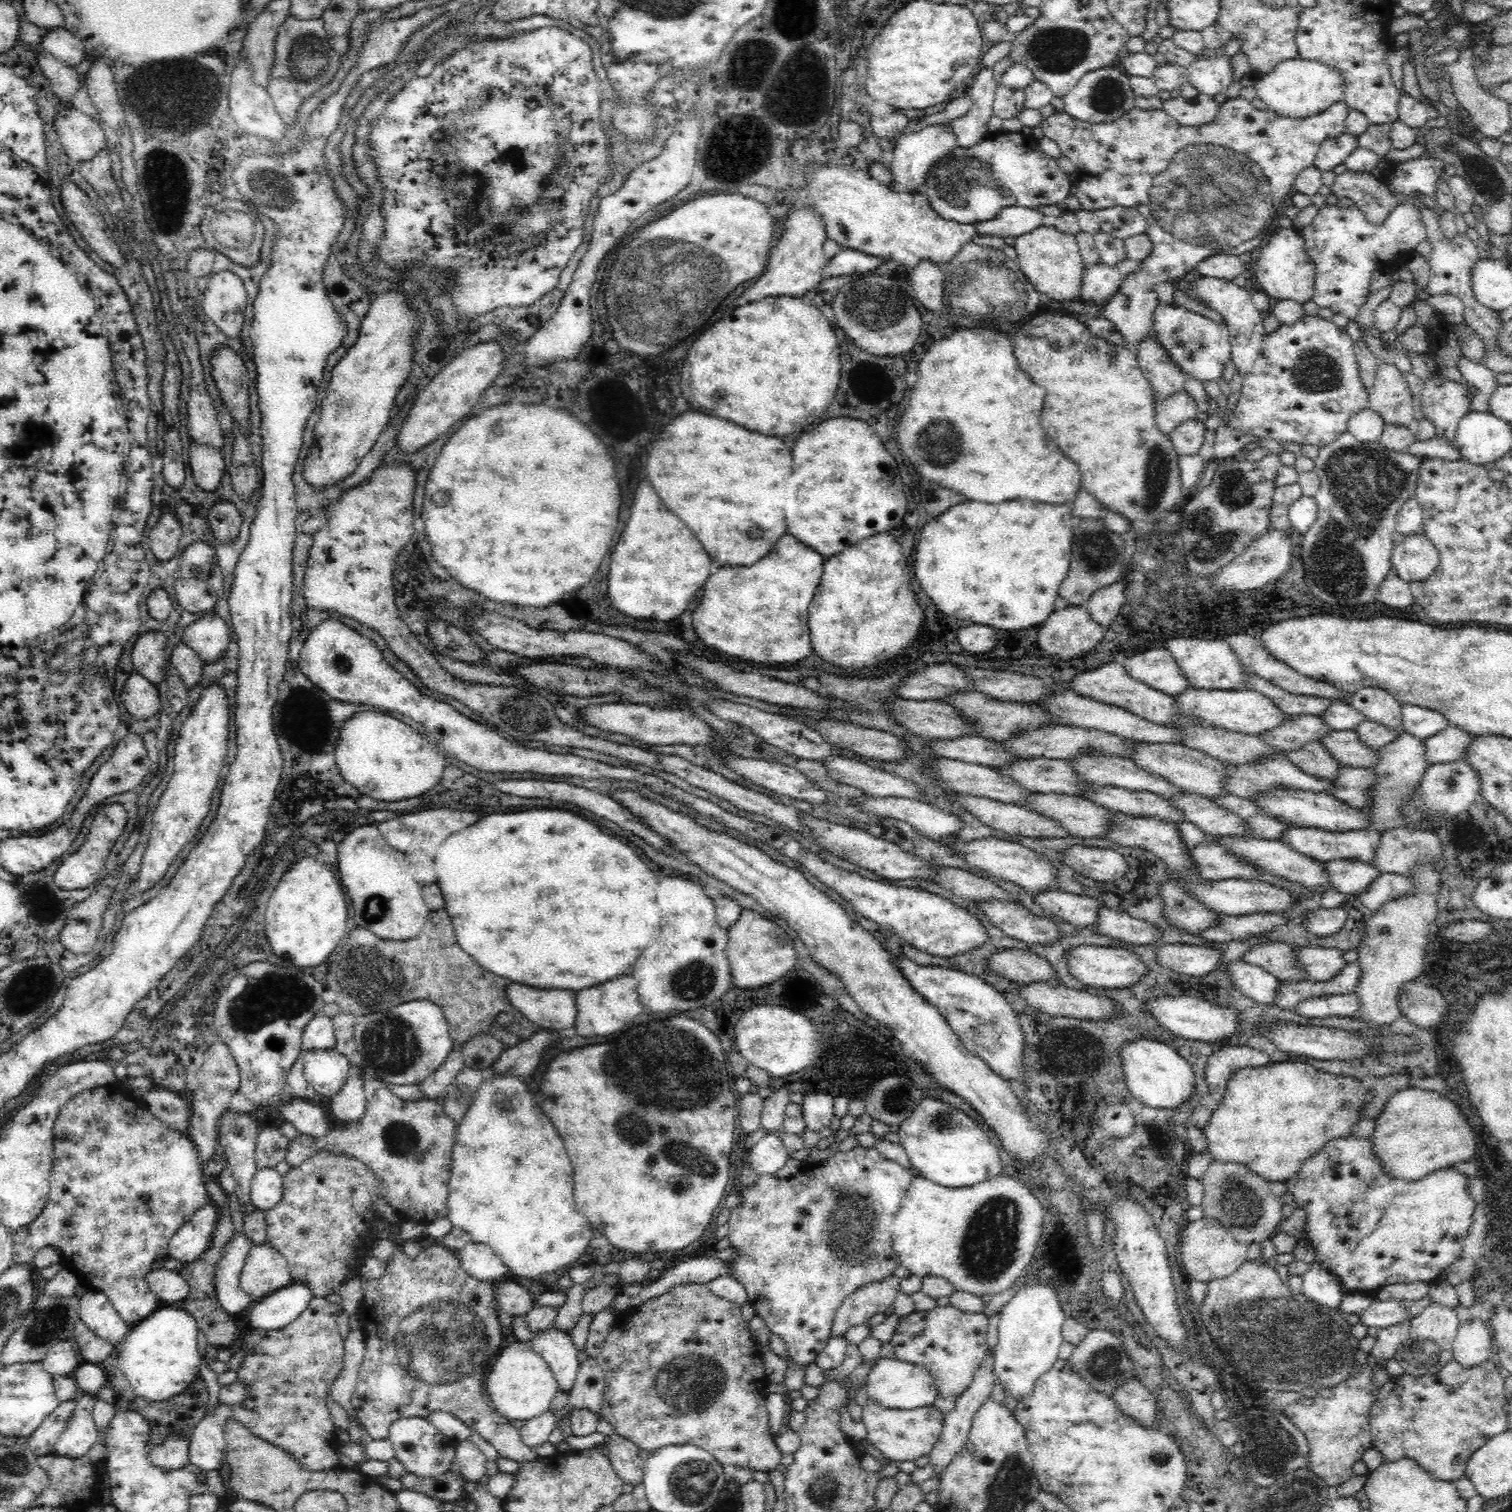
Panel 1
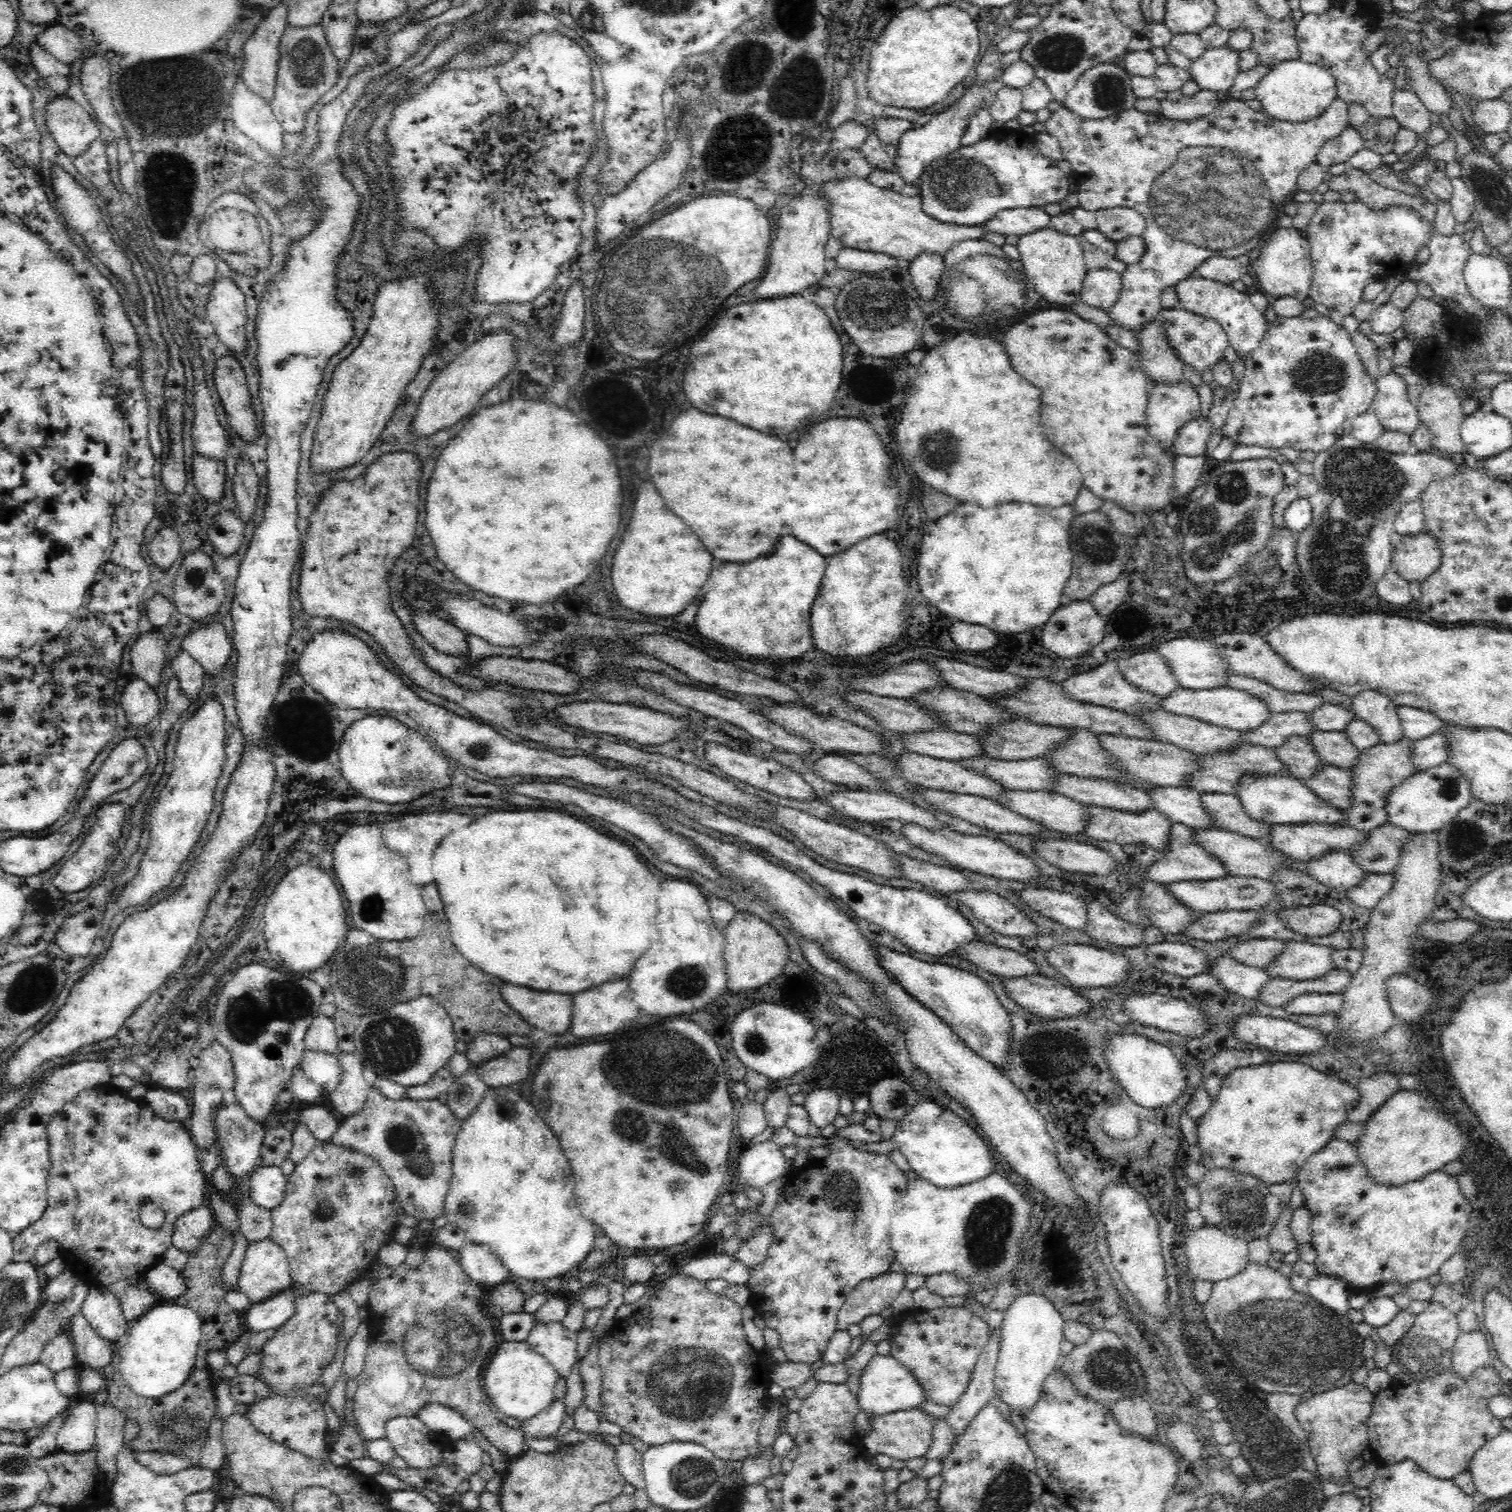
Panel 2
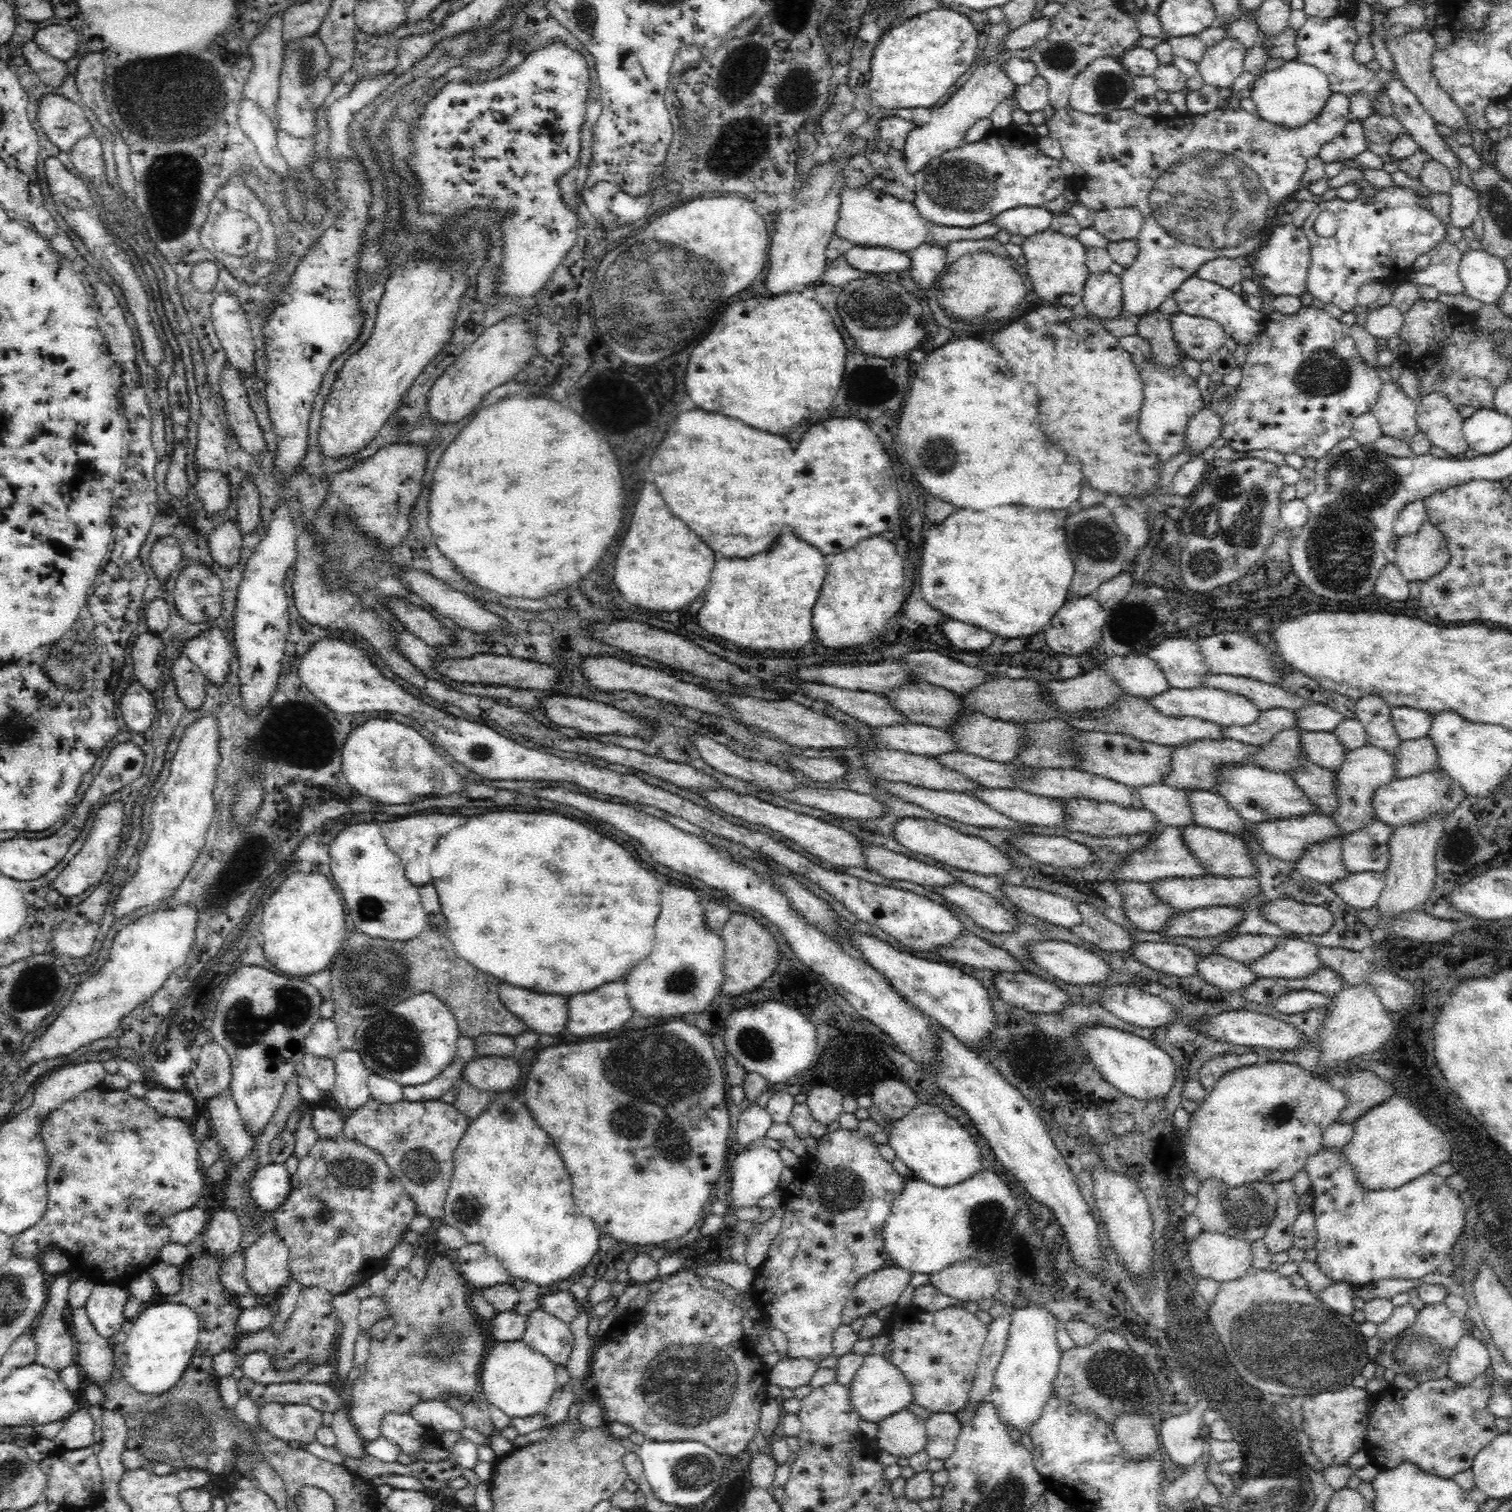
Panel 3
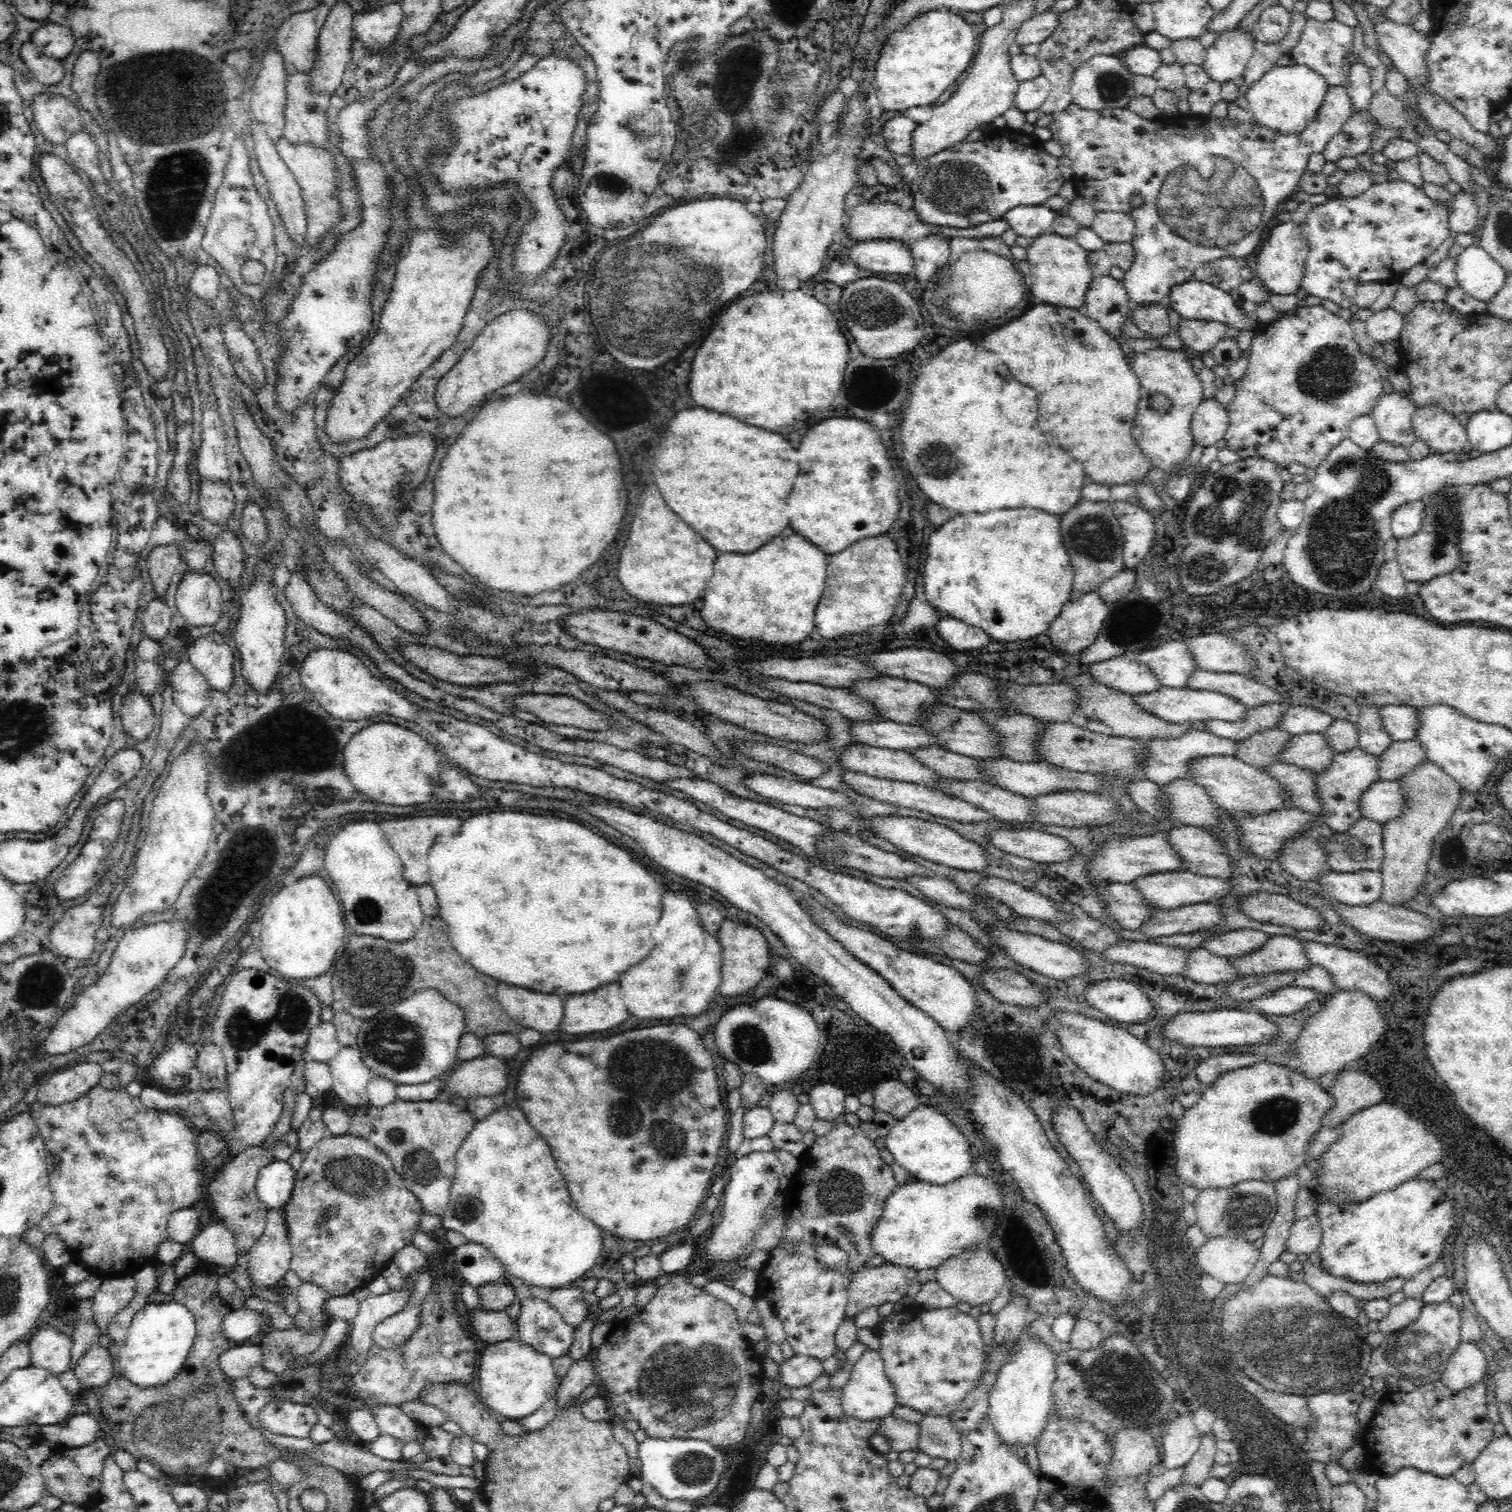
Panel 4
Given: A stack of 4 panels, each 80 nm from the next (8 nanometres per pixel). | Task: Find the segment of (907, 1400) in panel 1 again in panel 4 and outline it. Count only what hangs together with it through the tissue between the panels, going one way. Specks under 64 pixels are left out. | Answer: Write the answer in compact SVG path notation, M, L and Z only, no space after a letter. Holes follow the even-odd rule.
M866 1348L860 1360L853 1366L850 1376L840 1390L840 1405L845 1414L861 1422L888 1417L896 1404L896 1394L892 1382L884 1374L884 1363L878 1351Z

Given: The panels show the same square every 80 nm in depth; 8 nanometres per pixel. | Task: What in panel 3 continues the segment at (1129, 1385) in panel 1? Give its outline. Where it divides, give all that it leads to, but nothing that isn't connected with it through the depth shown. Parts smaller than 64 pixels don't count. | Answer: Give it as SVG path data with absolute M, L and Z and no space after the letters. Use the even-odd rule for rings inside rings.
M1120 1414L1112 1424L1112 1430L1128 1459L1156 1456L1159 1447L1158 1434L1150 1420L1146 1414Z

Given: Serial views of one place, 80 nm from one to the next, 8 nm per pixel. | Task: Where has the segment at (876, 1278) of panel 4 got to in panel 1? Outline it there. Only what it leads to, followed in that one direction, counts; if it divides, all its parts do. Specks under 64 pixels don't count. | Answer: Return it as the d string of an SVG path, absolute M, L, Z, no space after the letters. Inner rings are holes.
M896 1275L862 1286L838 1308L832 1326L832 1337L844 1337L852 1326L865 1324L875 1314L884 1313L901 1292L901 1279Z

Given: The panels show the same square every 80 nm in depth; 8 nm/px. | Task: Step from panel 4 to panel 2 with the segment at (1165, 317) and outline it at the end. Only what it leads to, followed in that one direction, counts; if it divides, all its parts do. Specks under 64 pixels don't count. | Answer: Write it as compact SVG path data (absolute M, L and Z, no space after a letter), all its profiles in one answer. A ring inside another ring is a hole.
M1154 320L1136 333L1142 347L1141 364L1148 380L1162 383L1182 381L1185 364L1172 349L1162 322Z

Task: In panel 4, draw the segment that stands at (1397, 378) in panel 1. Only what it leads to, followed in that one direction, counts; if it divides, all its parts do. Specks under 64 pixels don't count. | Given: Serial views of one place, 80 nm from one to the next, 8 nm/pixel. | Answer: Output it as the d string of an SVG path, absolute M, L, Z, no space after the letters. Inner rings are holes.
M1383 393L1369 413L1378 429L1379 440L1410 450L1416 440L1411 425L1415 409L1412 401L1401 393Z

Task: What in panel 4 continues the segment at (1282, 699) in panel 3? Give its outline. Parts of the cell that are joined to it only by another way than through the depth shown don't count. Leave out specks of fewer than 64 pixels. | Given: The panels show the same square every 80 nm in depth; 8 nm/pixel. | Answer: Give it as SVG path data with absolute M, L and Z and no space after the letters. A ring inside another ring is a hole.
M1196 668L1190 676L1186 687L1192 690L1209 690L1224 694L1244 705L1254 708L1266 702L1280 702L1280 694L1267 686L1260 685L1248 674L1234 672L1210 672Z

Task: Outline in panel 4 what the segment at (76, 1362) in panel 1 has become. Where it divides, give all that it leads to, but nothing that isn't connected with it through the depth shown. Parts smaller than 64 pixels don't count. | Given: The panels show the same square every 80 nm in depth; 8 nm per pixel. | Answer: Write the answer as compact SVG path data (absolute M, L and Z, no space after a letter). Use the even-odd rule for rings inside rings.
M48 1323L31 1333L27 1343L32 1366L44 1367L56 1376L70 1369L73 1340L53 1330Z

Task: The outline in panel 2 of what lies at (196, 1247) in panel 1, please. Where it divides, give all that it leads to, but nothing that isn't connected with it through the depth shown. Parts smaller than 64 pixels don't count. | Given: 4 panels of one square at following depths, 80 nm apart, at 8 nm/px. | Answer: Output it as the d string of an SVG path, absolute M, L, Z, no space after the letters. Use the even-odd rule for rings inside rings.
M200 1205L172 1222L171 1243L176 1248L188 1251L188 1255L193 1257L198 1242L214 1228L213 1223L210 1210Z

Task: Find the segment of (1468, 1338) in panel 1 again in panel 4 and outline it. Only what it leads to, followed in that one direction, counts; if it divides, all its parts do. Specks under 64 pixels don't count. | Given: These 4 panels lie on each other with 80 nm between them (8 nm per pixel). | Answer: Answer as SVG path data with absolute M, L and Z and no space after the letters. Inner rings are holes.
M1461 1342L1448 1360L1440 1381L1452 1391L1461 1391L1480 1381L1487 1372L1487 1360L1475 1344Z

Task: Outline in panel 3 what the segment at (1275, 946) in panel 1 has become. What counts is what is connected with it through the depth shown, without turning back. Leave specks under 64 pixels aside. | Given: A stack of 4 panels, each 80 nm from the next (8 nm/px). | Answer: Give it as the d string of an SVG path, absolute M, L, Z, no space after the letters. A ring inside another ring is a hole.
M1238 934L1232 939L1219 943L1216 947L1216 954L1248 964L1269 954L1276 945L1276 937L1266 934Z

